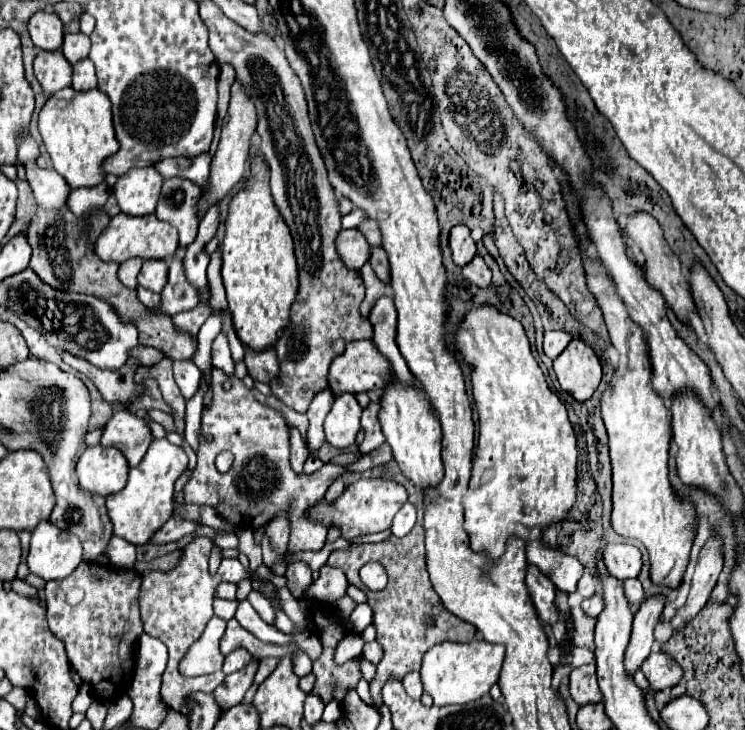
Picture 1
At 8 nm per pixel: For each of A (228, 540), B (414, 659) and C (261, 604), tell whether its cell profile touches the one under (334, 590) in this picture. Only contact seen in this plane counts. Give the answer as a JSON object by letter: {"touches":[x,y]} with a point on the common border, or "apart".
{"A":"apart","B":{"touches":[340,570]},"C":"apart"}

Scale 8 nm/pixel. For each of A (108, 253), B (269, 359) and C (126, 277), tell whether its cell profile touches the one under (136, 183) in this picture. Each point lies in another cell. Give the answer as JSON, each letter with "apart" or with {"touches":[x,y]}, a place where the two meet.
{"A":{"touches":[137,215]},"B":"apart","C":"apart"}

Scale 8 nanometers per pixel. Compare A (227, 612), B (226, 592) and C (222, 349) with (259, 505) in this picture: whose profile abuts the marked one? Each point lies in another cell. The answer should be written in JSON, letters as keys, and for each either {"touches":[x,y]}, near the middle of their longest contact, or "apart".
{"A":"apart","B":"apart","C":{"touches":[221,369]}}

